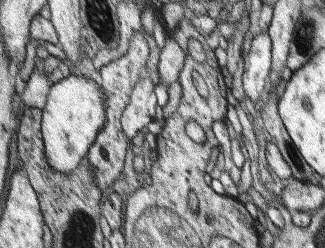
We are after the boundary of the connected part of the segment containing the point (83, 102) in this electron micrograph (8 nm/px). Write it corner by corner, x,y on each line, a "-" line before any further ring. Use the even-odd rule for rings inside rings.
69,75
52,85
48,103
43,109
43,139
47,159
54,170
78,172
91,146
107,124
107,100
104,89
87,75

